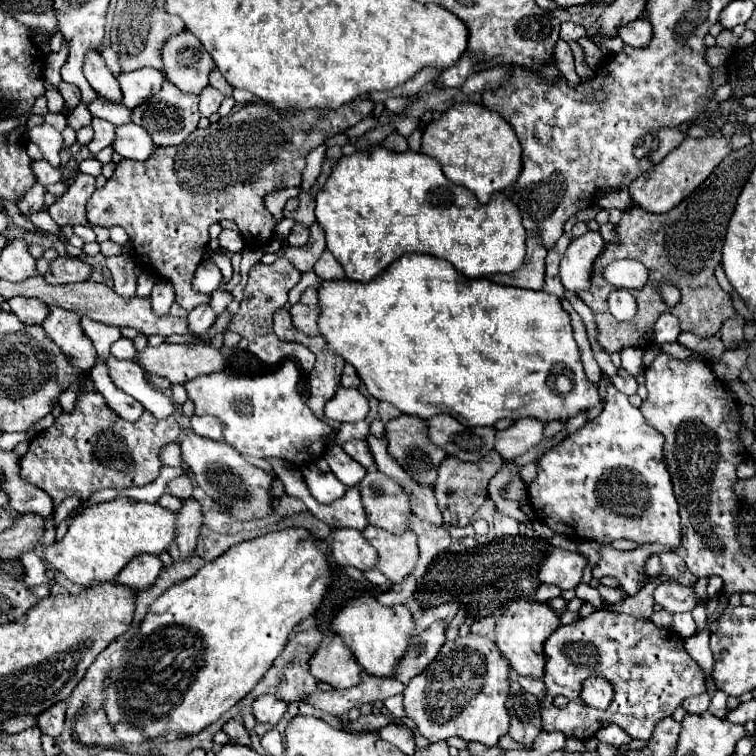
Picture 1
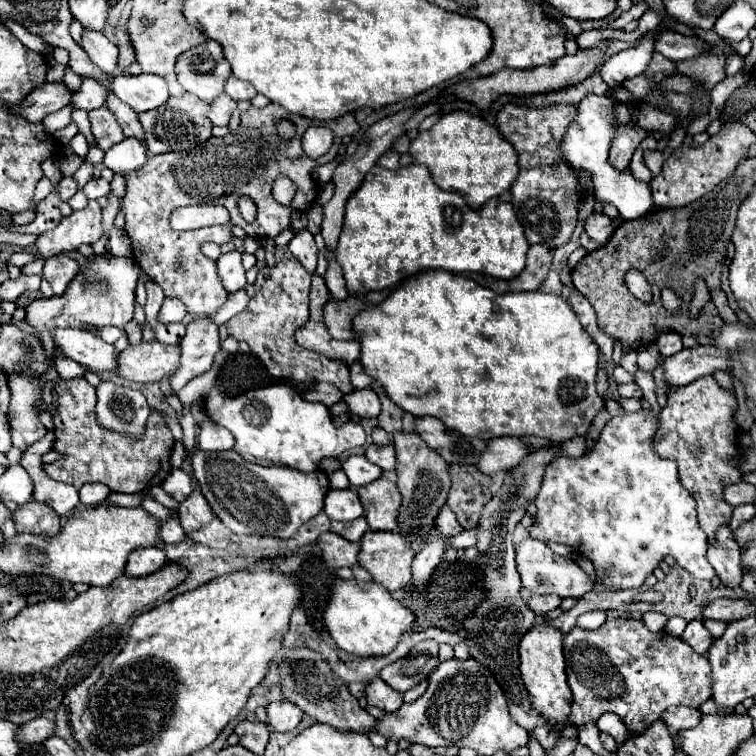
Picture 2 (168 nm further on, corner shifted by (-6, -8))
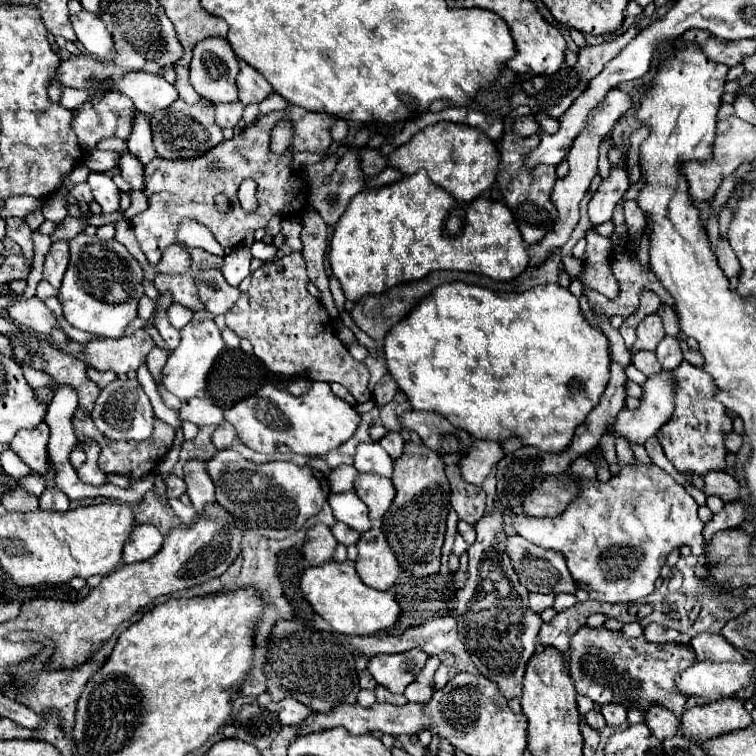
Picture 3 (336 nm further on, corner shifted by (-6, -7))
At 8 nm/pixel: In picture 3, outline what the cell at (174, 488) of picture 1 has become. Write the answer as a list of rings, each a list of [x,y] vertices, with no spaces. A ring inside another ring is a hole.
[[[174,474],[169,475],[165,480],[167,496],[171,498],[179,498],[181,494],[186,492],[186,484],[183,478],[180,478]]]

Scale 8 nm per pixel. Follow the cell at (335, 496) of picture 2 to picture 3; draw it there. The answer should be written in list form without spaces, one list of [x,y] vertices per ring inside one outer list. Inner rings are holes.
[[[353,490],[341,494],[329,494],[327,502],[333,510],[335,520],[345,522],[357,532],[365,532],[367,528],[371,528],[371,522],[367,518],[367,506],[359,500],[359,496]]]

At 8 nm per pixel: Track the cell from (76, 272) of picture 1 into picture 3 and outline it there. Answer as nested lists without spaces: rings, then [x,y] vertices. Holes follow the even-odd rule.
[[[55,242],[45,256],[43,280],[47,280],[51,286],[59,288],[63,274],[67,270],[67,264],[69,264],[69,244],[67,242]]]

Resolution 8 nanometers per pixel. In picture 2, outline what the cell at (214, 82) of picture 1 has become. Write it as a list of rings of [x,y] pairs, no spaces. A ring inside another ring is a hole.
[[[233,75],[227,79],[225,93],[231,95],[235,101],[247,101],[247,99],[253,99],[253,97],[257,95],[255,87],[253,87],[249,81],[239,81],[239,79],[233,77]]]

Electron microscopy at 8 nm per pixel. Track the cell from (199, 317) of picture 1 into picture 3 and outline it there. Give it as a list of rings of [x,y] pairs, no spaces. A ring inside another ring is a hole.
[[[211,318],[205,320],[191,320],[183,330],[181,330],[181,344],[169,354],[167,364],[163,368],[163,384],[169,392],[179,396],[181,400],[197,396],[205,388],[207,374],[223,350],[223,338],[217,328],[217,324]]]

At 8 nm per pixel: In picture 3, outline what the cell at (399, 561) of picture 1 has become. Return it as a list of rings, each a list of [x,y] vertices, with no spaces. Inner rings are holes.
[[[379,528],[361,534],[357,542],[359,556],[355,568],[363,584],[375,590],[389,590],[401,576],[401,566]]]

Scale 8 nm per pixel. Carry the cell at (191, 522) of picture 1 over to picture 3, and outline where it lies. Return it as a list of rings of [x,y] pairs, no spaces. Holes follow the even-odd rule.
[[[191,458],[185,464],[185,484],[187,484],[187,494],[191,498],[195,512],[203,512],[205,506],[215,502],[215,486],[207,476],[203,462]]]

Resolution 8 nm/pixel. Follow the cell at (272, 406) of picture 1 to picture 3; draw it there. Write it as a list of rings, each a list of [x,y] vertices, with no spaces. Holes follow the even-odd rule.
[[[313,382],[305,396],[293,396],[267,384],[255,396],[227,408],[225,420],[235,426],[241,444],[255,452],[275,454],[277,446],[285,444],[295,454],[317,456],[345,444],[355,434],[361,416],[345,400],[337,398],[327,382]]]

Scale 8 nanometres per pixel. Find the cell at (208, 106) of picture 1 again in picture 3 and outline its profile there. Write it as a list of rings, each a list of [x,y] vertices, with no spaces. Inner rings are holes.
[[[227,102],[227,104],[215,104],[215,122],[221,128],[233,128],[243,114],[243,102]]]

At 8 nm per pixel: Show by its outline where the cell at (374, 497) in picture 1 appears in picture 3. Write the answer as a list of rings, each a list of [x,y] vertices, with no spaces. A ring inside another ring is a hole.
[[[359,474],[355,478],[355,492],[367,504],[371,522],[381,520],[395,498],[393,482],[389,478],[381,478],[381,476]]]

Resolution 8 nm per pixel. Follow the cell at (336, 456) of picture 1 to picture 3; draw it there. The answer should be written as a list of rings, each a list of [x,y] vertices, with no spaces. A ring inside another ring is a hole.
[[[377,442],[359,444],[357,454],[355,454],[355,468],[365,474],[379,474],[379,476],[391,478],[393,460]]]

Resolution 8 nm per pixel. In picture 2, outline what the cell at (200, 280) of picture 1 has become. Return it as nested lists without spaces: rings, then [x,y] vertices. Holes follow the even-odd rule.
[[[239,251],[221,255],[219,261],[217,261],[217,267],[219,267],[221,281],[223,281],[223,285],[225,285],[225,289],[229,293],[235,293],[235,291],[239,291],[239,289],[243,289],[247,285],[245,269],[243,269],[241,253]]]

